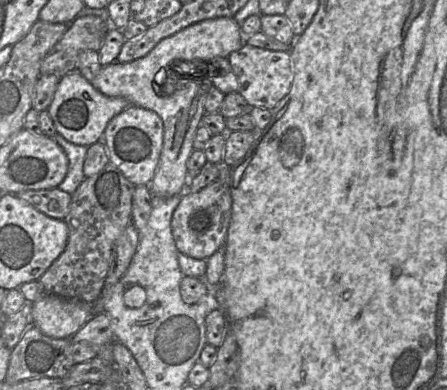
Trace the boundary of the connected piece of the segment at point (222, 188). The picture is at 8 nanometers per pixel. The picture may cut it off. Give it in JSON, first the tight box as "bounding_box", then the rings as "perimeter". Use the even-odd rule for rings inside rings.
{"bounding_box":[172,180,231,260],"perimeter":[[[220,180],[196,193],[186,189],[172,216],[172,235],[177,250],[191,258],[207,260],[225,245],[231,215],[231,187]]]}

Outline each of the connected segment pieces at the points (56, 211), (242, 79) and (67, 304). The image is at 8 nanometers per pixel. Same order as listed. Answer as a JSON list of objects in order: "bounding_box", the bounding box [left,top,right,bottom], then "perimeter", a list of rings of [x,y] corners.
[{"bounding_box":[15,187,72,219],"perimeter":[[[58,187],[41,190],[26,190],[15,194],[38,211],[49,217],[62,219],[67,216],[72,196]]]},{"bounding_box":[228,43,294,109],"perimeter":[[[244,43],[228,57],[238,80],[237,92],[252,106],[273,109],[290,91],[294,74],[288,51],[272,51]]]},{"bounding_box":[32,293,92,338],"perimeter":[[[44,293],[32,306],[32,325],[52,338],[70,338],[92,317],[92,303]]]}]

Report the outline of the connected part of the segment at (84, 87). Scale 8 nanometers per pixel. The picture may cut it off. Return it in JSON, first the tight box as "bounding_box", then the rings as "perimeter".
{"bounding_box":[46,70,130,146],"perimeter":[[[77,70],[60,78],[53,100],[46,110],[56,132],[70,143],[90,146],[103,141],[109,121],[130,106],[122,97],[109,97],[95,89]]]}

